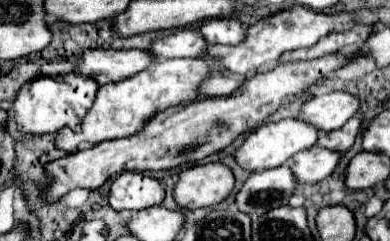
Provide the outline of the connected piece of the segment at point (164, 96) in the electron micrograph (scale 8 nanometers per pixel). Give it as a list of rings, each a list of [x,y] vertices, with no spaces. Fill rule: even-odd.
[[[212,55],[196,57],[196,59],[164,59],[154,61],[148,69],[136,73],[134,77],[128,77],[126,81],[102,85],[98,89],[96,101],[92,109],[88,111],[88,117],[84,117],[80,131],[72,129],[60,129],[56,137],[56,145],[64,149],[66,153],[76,153],[78,143],[90,141],[100,143],[106,139],[118,139],[118,137],[130,137],[132,133],[140,133],[140,129],[148,123],[148,117],[154,117],[156,113],[200,99],[200,85],[214,77],[214,75],[228,75],[228,71],[220,65],[220,61]]]

